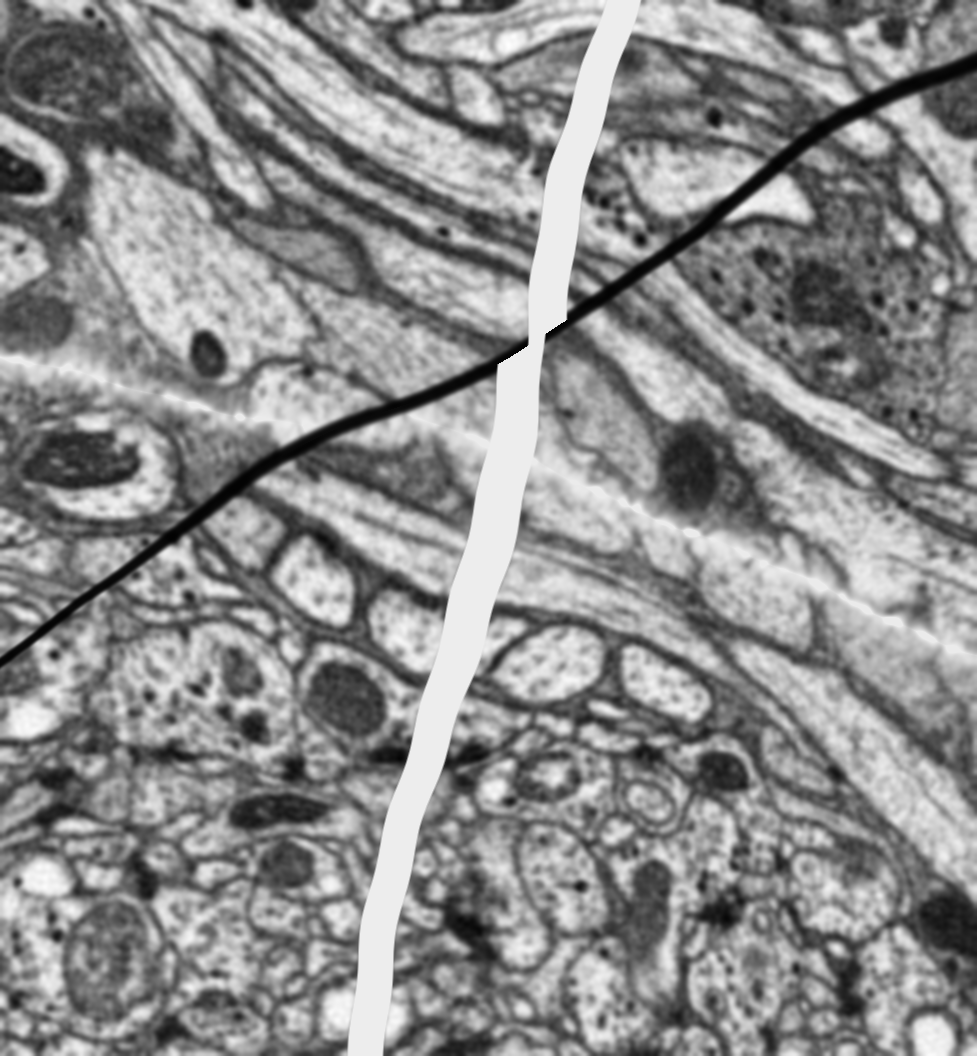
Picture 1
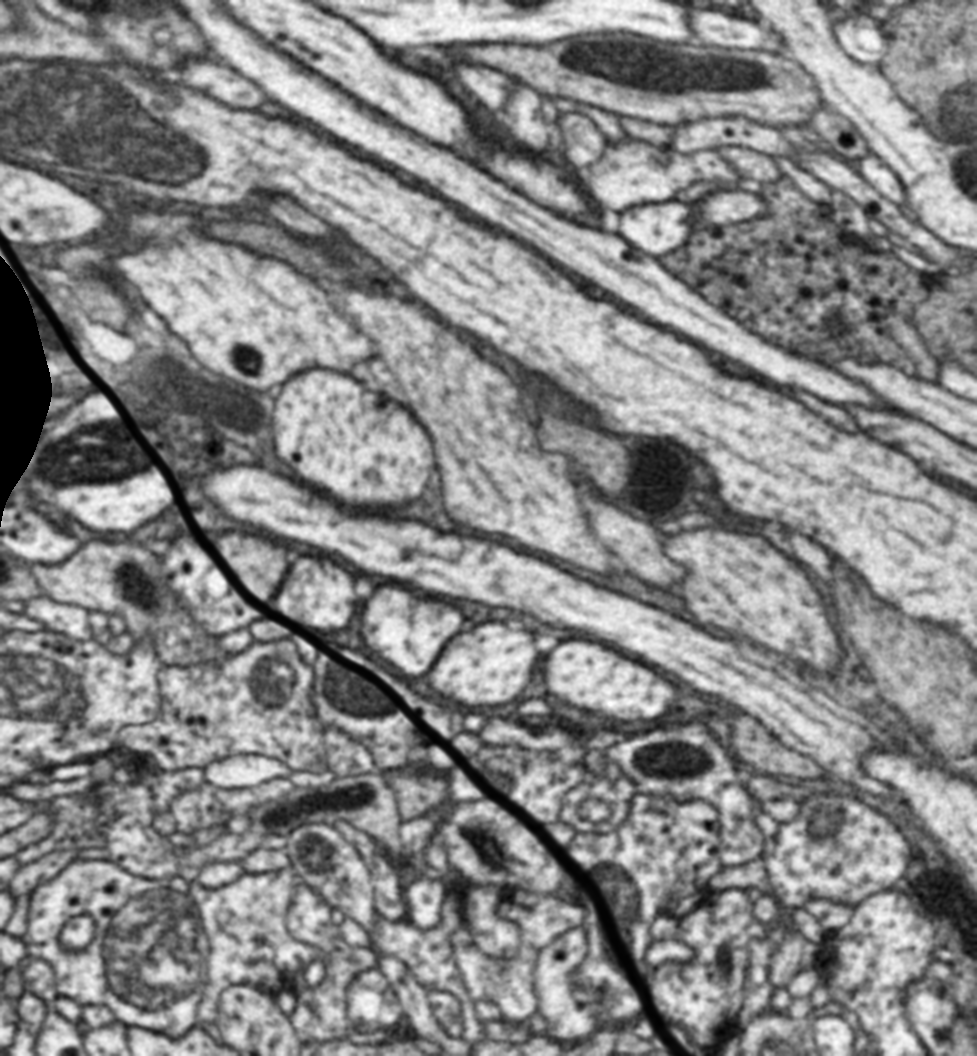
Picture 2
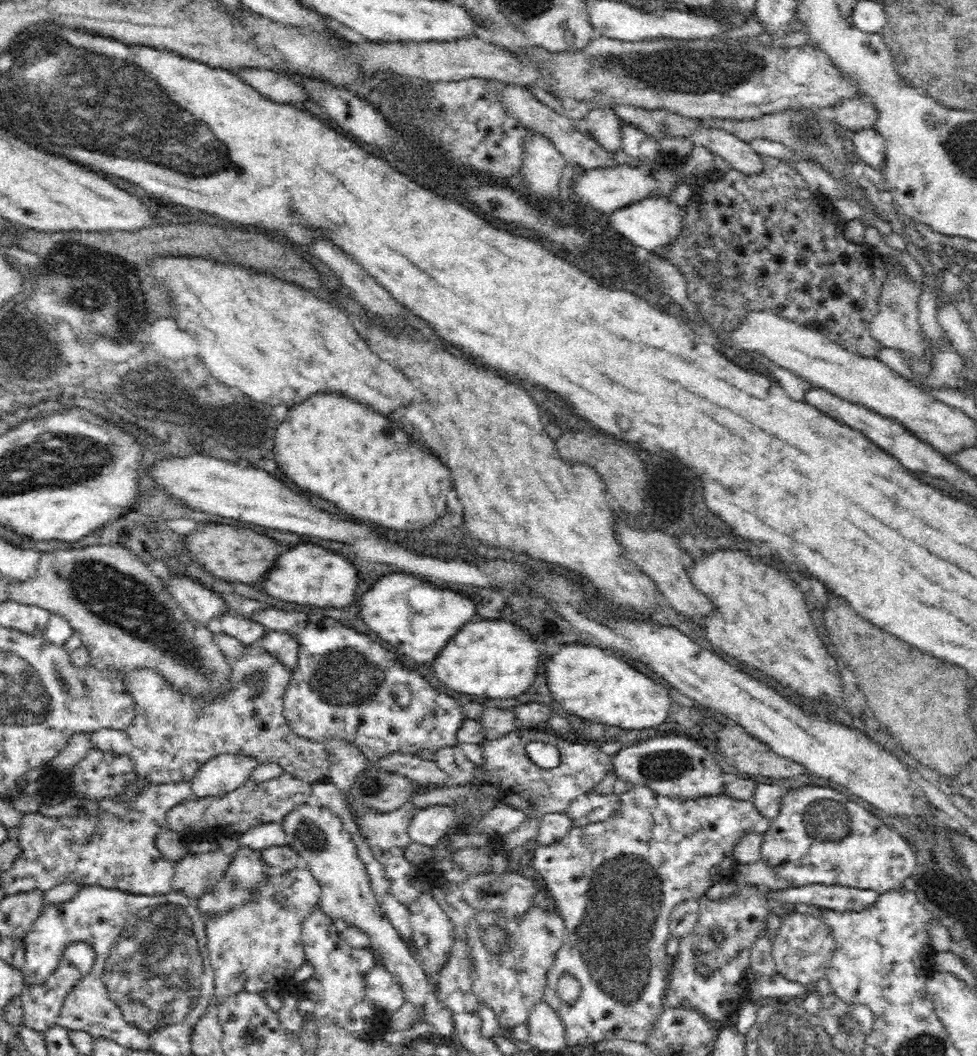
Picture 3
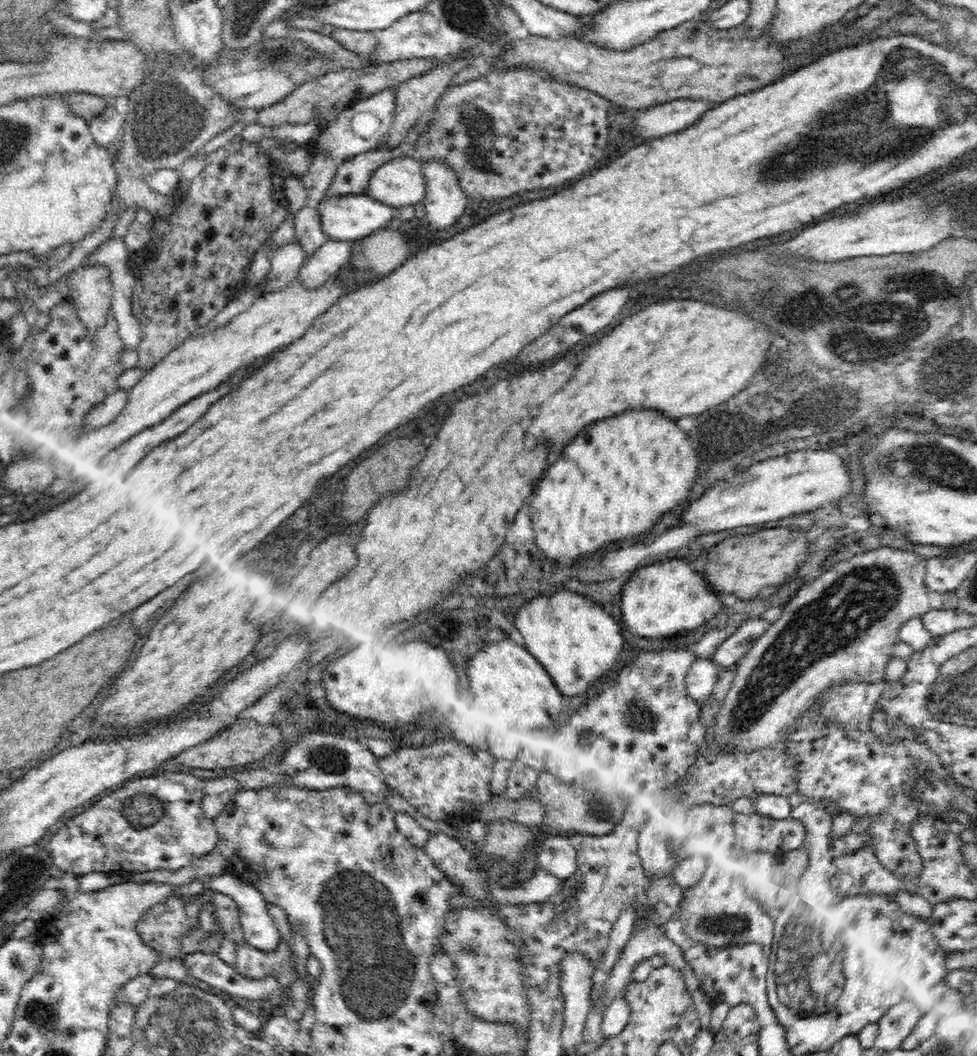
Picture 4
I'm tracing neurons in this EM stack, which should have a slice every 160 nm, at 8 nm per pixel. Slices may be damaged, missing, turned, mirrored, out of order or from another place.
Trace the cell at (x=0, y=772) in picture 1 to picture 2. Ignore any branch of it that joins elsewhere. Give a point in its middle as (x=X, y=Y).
(x=0, y=814)

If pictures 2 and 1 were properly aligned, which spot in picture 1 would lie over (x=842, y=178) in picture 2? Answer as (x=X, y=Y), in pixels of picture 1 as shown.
(x=855, y=162)

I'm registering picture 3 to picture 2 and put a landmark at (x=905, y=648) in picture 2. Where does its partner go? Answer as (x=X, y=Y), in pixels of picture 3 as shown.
(x=883, y=653)

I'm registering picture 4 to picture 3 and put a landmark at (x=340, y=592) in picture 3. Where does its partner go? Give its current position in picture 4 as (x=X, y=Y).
(x=625, y=617)

